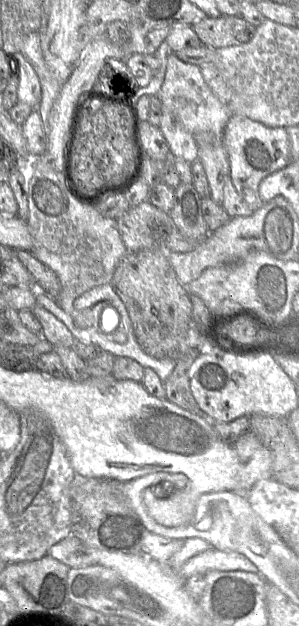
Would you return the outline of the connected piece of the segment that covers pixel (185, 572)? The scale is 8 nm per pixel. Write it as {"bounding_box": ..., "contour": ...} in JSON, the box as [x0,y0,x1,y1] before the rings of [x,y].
{"bounding_box":[178,548,259,581],"contour":[[[210,548],[186,561],[178,570],[185,581],[196,574],[208,571],[246,571],[259,573],[258,568],[245,555],[235,551]]]}

